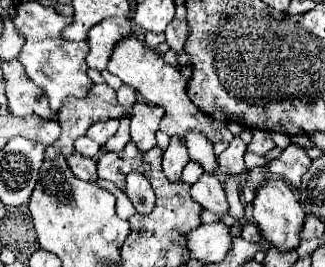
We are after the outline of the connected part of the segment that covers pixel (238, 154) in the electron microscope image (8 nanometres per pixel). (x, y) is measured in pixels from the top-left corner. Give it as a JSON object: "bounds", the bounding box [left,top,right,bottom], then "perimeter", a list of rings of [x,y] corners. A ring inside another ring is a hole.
{"bounds":[218,138,246,174],"perimeter":[[[234,138],[228,148],[218,156],[218,166],[222,170],[222,174],[240,174],[246,170],[244,166],[244,152],[246,152],[246,144],[242,142],[242,138]]]}

